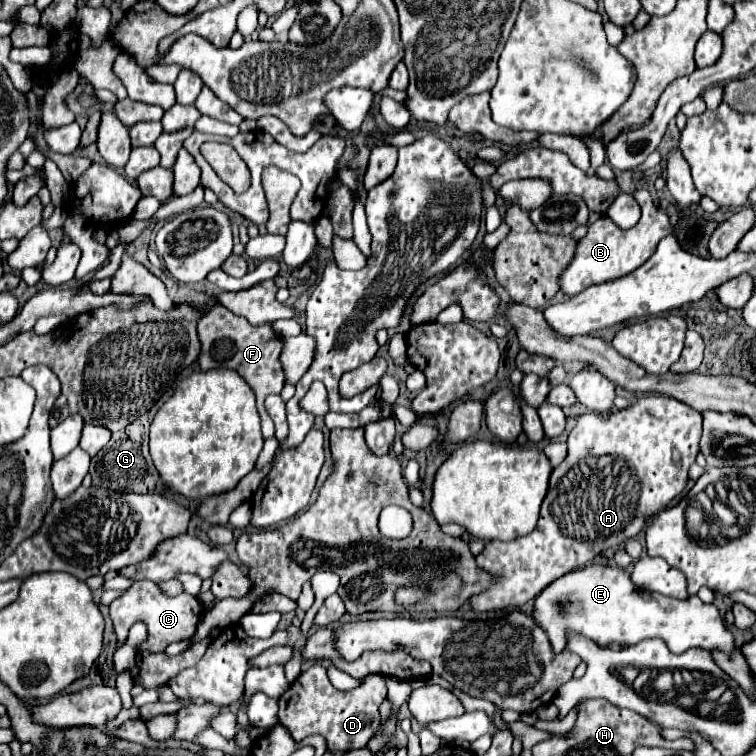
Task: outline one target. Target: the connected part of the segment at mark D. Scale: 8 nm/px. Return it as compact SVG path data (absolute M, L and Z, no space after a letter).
M319 663L305 669L297 681L279 697L279 723L291 733L295 741L309 735L323 735L331 753L343 753L347 747L361 749L375 735L381 725L379 705L387 697L387 687L379 675L371 675L357 689L339 691L331 685L327 669Z

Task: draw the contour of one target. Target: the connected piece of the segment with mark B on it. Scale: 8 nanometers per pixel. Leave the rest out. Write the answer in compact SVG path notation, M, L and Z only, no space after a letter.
M636 189L633 196L643 211L639 223L631 229L619 229L611 219L597 219L593 225L589 225L589 233L577 243L575 259L571 261L569 269L563 271L563 277L561 277L563 293L577 295L591 285L619 279L619 277L635 271L637 267L643 265L643 257L651 257L655 253L657 243L663 237L667 237L669 233L673 233L669 217L653 203L649 191Z

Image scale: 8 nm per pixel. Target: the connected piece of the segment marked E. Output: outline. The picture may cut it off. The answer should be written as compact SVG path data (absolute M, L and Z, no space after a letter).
M589 565L583 569L569 571L563 577L555 579L551 585L547 585L535 597L533 621L535 621L535 625L539 625L547 633L547 637L551 641L551 649L555 655L563 653L567 649L567 633L589 637L599 647L609 647L611 643L635 645L643 639L659 637L667 643L671 653L677 653L677 655L691 649L691 647L703 647L709 651L721 649L725 653L731 653L735 647L733 635L727 629L727 625L723 623L723 617L719 615L715 605L703 603L699 597L689 597L689 599L681 601L681 599L673 599L673 597L663 597L659 593L651 593L647 589L639 589L631 581L629 571L625 571L621 567L609 567L609 565Z

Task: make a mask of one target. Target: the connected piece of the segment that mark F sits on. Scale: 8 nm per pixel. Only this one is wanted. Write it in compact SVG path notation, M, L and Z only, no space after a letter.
M215 303L199 321L199 339L201 339L201 355L199 355L199 365L203 371L209 369L233 369L237 371L253 389L257 397L257 409L261 417L261 431L263 437L275 437L275 425L271 417L267 415L263 401L269 393L279 393L285 385L283 377L283 367L279 361L279 353L283 347L281 337L269 327L269 325L259 325L253 327L245 317L233 315L227 307L221 303Z

